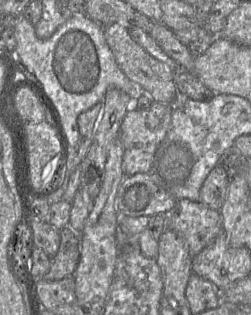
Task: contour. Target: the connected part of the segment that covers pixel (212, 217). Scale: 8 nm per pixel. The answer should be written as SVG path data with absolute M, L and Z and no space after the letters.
M177 200L165 217L166 227L183 239L192 257L223 232L220 211L210 209L199 201Z

